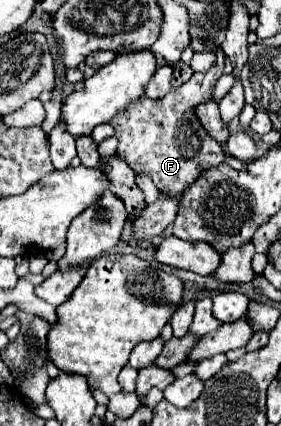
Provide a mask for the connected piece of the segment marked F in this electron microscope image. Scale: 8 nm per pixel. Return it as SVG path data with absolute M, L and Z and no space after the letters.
M223 51L217 55L217 63L213 69L203 73L193 73L193 77L171 91L163 99L141 97L135 105L131 105L125 113L119 113L111 125L115 129L115 137L119 139L117 155L135 171L147 175L163 195L177 197L201 171L209 167L217 167L223 161L223 147L197 123L193 115L193 107L211 101L217 79L223 75Z

